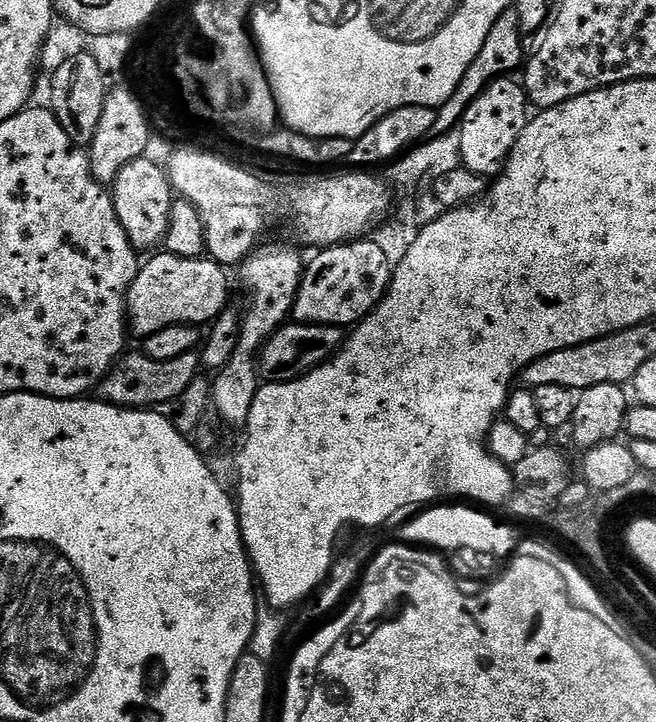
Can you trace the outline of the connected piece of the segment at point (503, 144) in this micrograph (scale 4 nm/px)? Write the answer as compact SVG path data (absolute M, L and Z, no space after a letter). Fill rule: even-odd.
M512 78L493 80L478 99L464 112L464 118L458 125L458 156L463 167L485 178L499 173L508 159L514 142L522 134L530 119L530 101L523 87Z

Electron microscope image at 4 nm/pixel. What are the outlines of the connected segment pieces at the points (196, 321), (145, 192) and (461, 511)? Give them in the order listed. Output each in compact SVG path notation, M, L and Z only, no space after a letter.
M167 250L157 251L141 263L128 291L128 326L133 337L143 338L166 326L211 325L229 307L225 265L211 258L186 258Z
M148 159L130 162L130 166L123 168L110 188L118 222L122 222L122 230L126 230L130 242L137 250L156 250L163 245L164 235L170 226L170 210L174 199L174 189L168 181L167 171Z
M432 506L421 511L424 512L421 516L414 517L409 524L404 524L399 529L398 536L408 536L408 540L432 540L432 544L444 544L444 548L448 548L448 552L452 552L452 560L456 560L456 568L460 568L460 572L495 573L501 567L500 560L502 562L507 561L513 555L514 544L512 546L512 528L510 525L499 524L494 517L484 513L487 511L477 510L472 506L464 506L468 508L436 507L440 506Z

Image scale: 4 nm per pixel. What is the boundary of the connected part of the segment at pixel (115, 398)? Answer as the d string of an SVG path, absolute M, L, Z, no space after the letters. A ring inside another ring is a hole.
M128 350L113 364L107 376L100 381L98 392L109 404L118 404L122 408L156 410L164 406L160 404L170 403L171 405L176 402L187 387L194 382L201 368L200 353L196 350L169 360L155 360L147 356L143 350L136 350L136 352Z

